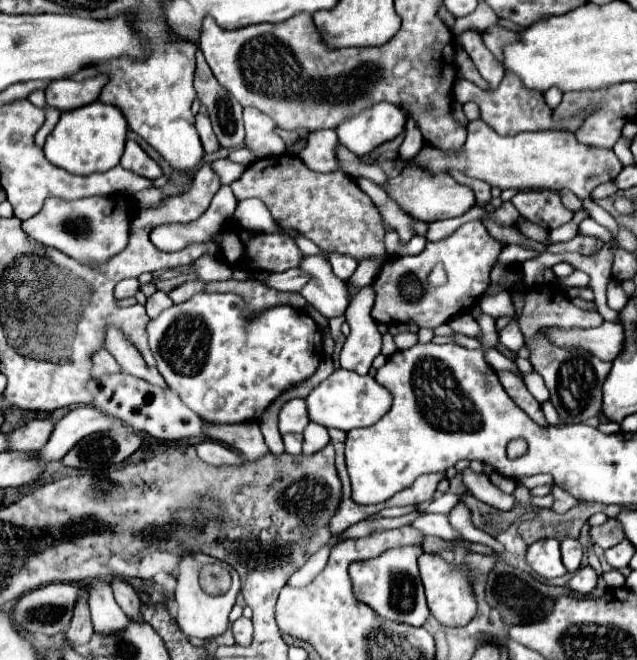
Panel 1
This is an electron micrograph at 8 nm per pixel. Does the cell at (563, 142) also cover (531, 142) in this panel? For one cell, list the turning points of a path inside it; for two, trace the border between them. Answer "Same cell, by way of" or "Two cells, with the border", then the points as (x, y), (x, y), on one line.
Same cell, by way of (547, 141)

